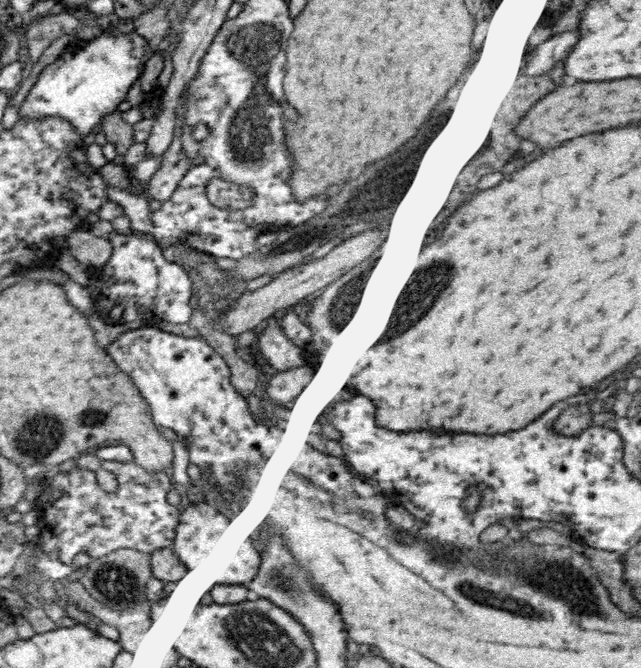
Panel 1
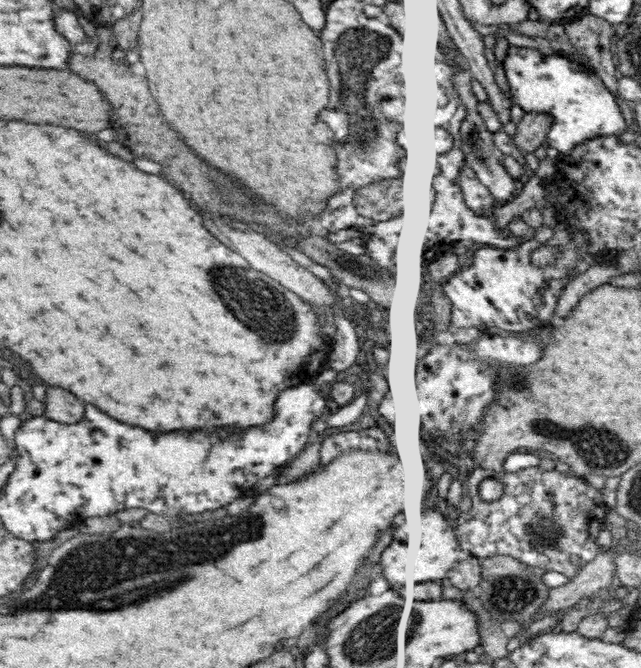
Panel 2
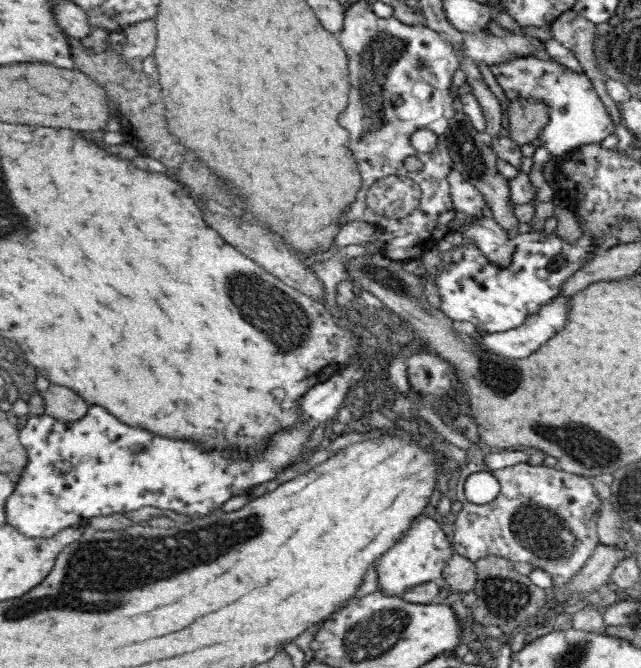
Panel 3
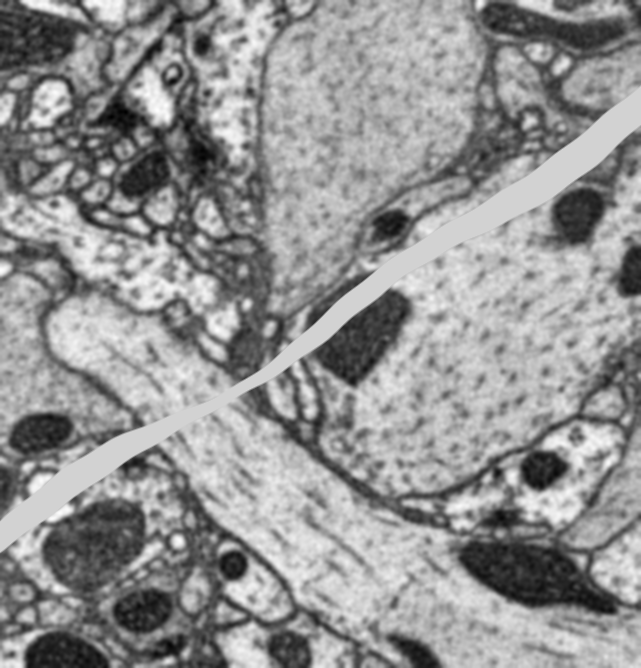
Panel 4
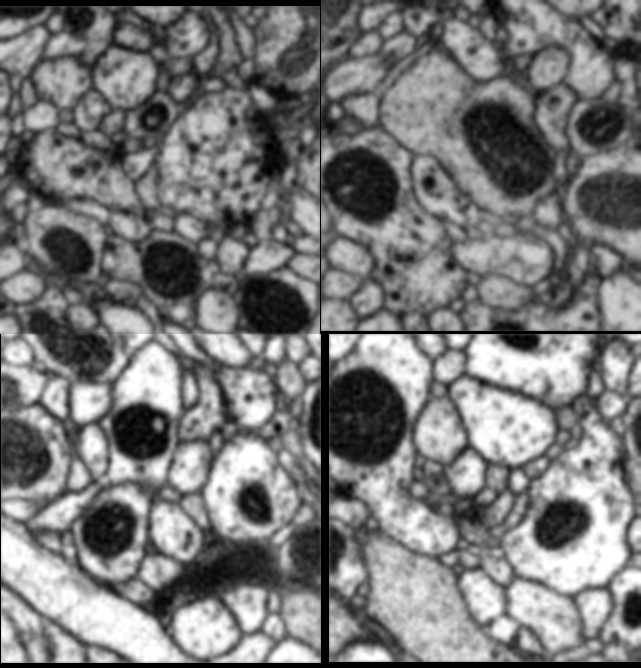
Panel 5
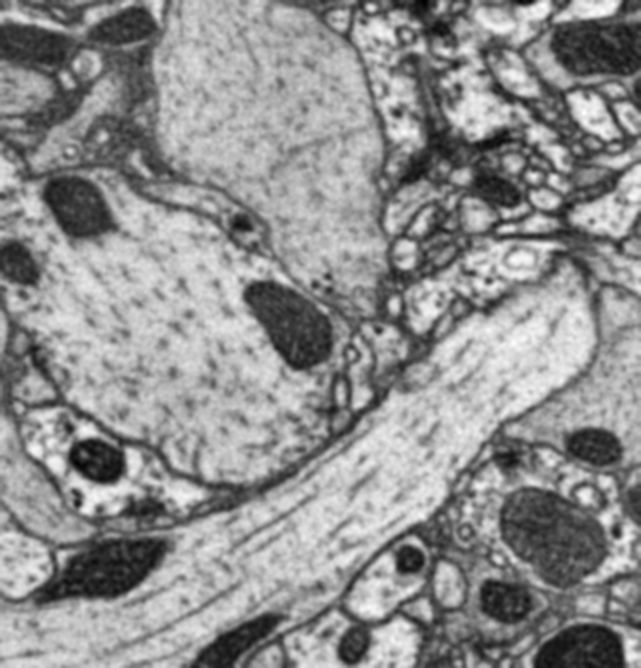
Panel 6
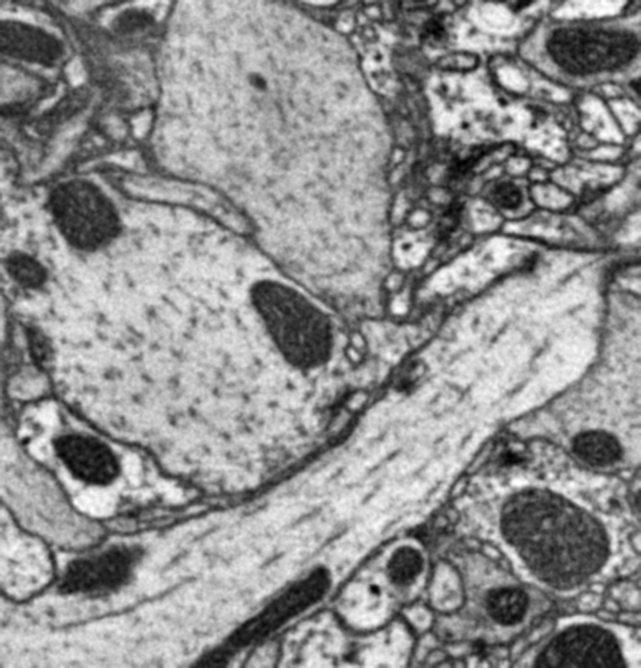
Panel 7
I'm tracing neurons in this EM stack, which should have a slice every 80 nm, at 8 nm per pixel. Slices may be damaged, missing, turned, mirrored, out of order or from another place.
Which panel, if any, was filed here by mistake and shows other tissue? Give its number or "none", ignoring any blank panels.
5

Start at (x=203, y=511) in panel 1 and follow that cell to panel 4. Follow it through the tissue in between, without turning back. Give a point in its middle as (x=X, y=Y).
(x=240, y=579)

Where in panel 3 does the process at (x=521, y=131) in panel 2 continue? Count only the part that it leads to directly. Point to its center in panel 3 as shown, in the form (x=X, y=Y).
(x=527, y=118)

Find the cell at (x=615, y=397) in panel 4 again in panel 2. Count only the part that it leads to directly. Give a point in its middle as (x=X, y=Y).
(x=60, y=405)

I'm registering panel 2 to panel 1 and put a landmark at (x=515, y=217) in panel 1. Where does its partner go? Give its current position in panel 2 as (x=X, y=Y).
(x=132, y=206)

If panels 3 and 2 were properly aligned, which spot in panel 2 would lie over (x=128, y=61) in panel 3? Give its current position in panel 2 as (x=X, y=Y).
(x=114, y=60)

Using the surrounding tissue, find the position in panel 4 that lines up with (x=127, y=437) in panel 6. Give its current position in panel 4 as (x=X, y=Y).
(x=521, y=450)

